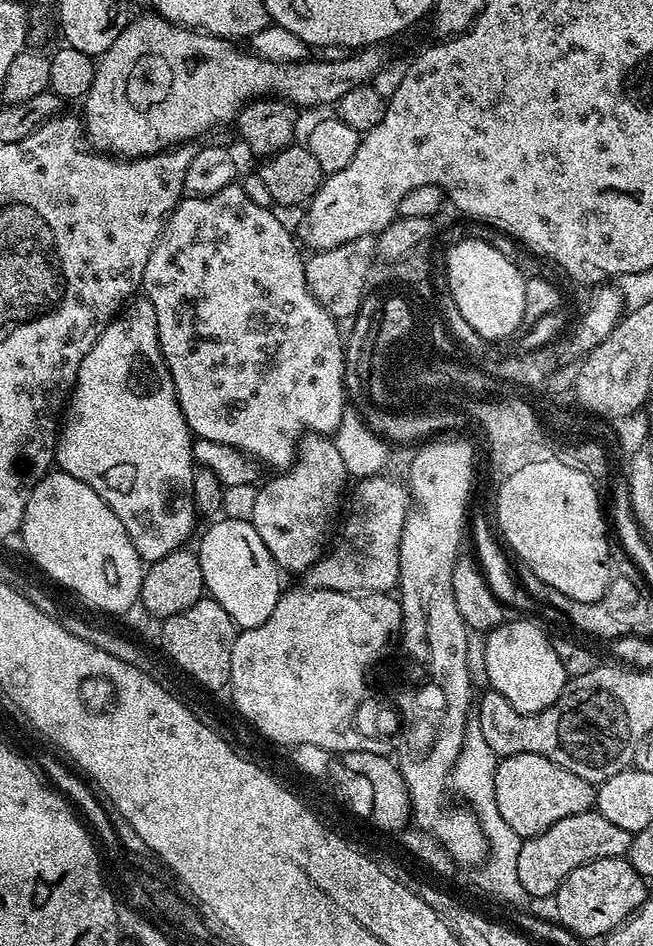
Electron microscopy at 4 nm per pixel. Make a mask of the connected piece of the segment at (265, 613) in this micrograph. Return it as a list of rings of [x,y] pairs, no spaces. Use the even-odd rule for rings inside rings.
[[[227,518],[224,521],[209,523],[207,527],[204,537],[200,540],[200,548],[198,547],[207,595],[217,600],[222,610],[226,610],[226,614],[230,614],[237,629],[262,626],[262,622],[266,622],[266,618],[274,614],[274,606],[278,606],[280,601],[282,569],[271,557],[251,519]]]

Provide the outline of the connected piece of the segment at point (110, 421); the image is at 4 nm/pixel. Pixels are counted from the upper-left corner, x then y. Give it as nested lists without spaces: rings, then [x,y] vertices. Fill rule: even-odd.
[[[146,298],[133,299],[116,319],[110,321],[106,330],[98,338],[98,342],[94,342],[94,346],[90,346],[90,354],[86,354],[86,358],[82,358],[82,366],[78,366],[76,384],[72,388],[71,396],[68,397],[66,411],[63,413],[62,423],[58,429],[55,467],[61,472],[70,474],[70,478],[78,478],[82,482],[86,482],[86,486],[90,486],[96,491],[110,506],[110,510],[114,510],[114,514],[118,514],[118,522],[122,522],[122,526],[141,561],[151,562],[158,558],[166,558],[166,554],[185,547],[189,543],[187,540],[191,538],[192,531],[196,528],[198,511],[192,499],[192,481],[196,476],[197,469],[194,467],[192,455],[193,443],[192,431],[189,430],[188,422],[180,409],[178,394],[170,376],[168,363],[158,342],[158,318],[154,314],[154,306]]]

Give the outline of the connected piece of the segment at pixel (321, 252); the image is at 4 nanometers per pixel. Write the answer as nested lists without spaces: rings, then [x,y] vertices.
[[[376,236],[354,238],[350,242],[342,242],[342,246],[321,248],[313,251],[304,262],[306,282],[312,296],[337,322],[348,322],[355,317],[363,302],[368,284],[368,275],[372,272],[372,263],[378,260]]]

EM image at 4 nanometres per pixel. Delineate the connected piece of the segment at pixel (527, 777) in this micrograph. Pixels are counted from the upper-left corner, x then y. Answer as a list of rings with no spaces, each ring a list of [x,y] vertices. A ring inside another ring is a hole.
[[[514,754],[505,756],[496,765],[494,774],[494,798],[498,802],[498,814],[522,838],[537,836],[554,822],[570,818],[570,814],[582,814],[593,807],[596,788],[593,781],[578,778],[562,766],[542,758],[538,754]]]

